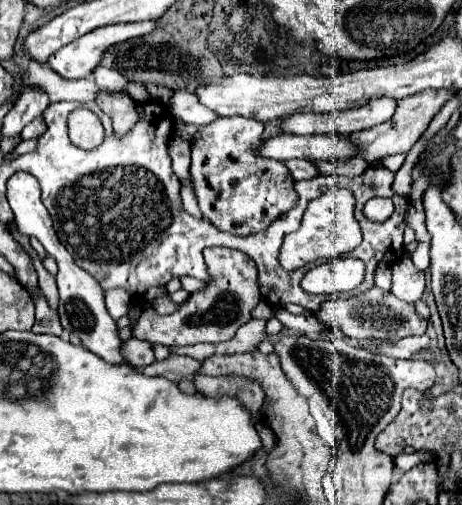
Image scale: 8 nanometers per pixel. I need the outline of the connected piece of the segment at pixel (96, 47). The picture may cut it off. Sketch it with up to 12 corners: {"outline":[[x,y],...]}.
{"outline":[[156,21],[94,29],[56,51],[48,65],[64,79],[90,77],[100,55],[152,33]]}

